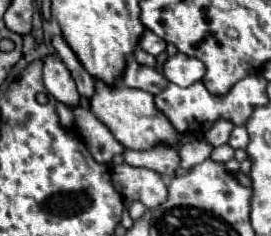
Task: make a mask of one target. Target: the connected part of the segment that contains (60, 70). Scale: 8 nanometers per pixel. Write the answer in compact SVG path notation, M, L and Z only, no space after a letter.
M49 56L45 60L43 82L45 82L45 88L55 96L57 102L63 102L69 108L79 106L81 96L75 88L75 82L73 82L67 66L57 56Z

